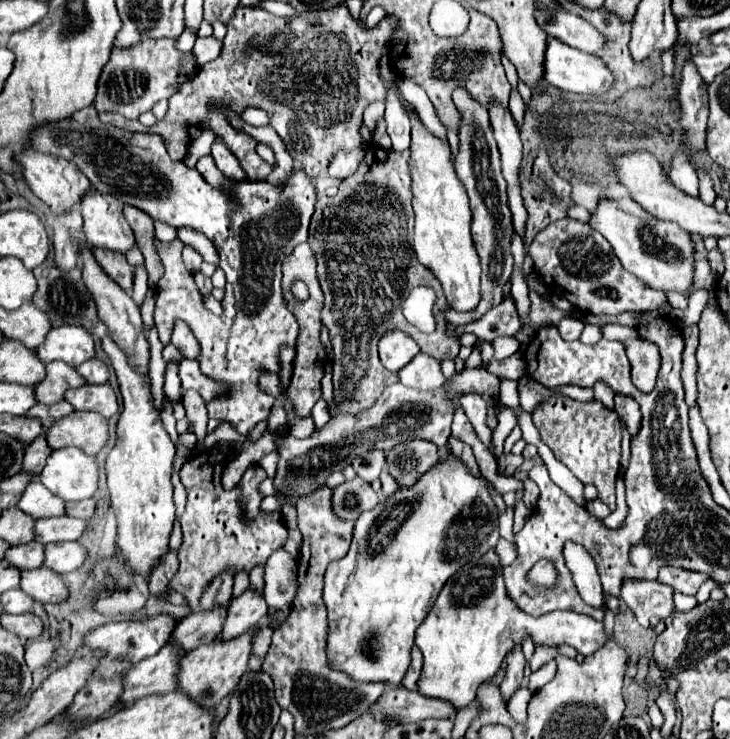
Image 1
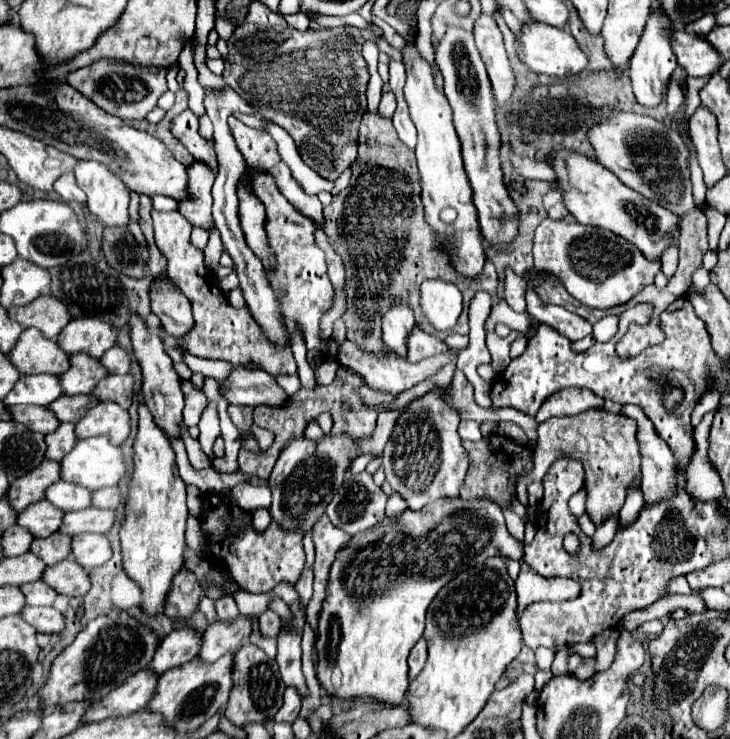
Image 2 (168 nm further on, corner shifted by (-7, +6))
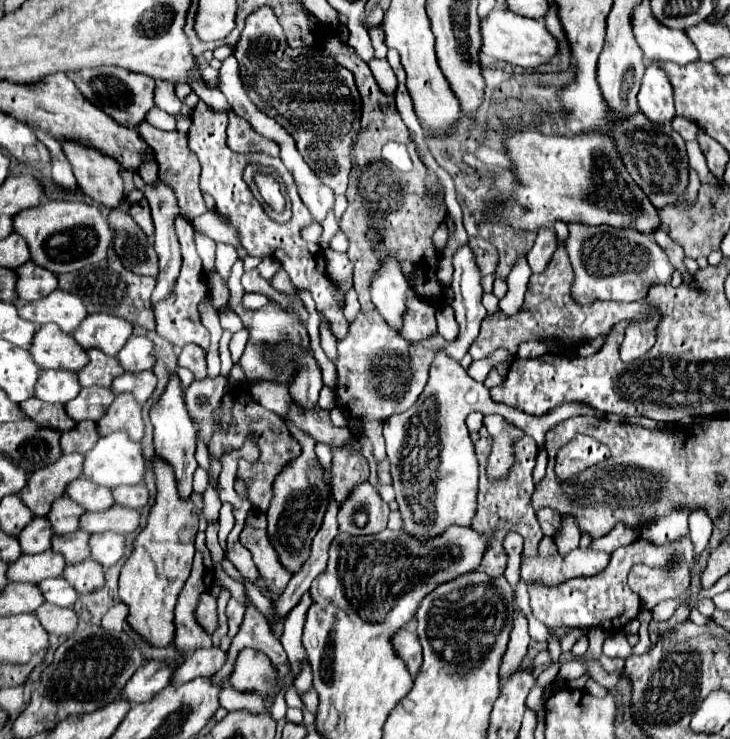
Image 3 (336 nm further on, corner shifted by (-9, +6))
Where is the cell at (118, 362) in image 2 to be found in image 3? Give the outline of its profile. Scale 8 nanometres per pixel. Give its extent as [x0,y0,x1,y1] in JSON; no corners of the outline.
[118,336,156,372]

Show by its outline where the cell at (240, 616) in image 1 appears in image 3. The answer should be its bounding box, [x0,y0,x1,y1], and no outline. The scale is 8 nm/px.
[170,648,226,686]

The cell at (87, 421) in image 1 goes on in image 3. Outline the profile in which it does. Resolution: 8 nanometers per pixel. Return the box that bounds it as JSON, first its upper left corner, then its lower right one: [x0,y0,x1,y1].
[98,394,144,442]

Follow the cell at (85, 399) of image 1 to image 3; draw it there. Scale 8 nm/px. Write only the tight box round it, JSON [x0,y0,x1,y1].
[112,370,156,404]

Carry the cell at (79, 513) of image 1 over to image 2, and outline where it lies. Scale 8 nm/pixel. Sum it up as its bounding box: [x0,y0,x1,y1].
[92,488,122,508]

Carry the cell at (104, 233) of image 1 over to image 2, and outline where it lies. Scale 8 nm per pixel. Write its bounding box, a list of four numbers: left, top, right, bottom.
[74,162,130,228]

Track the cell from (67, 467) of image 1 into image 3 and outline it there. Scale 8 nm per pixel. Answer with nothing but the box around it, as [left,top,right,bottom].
[84,432,146,488]

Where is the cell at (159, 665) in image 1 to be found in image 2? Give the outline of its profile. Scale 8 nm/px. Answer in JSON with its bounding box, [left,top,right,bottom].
[86,668,158,722]

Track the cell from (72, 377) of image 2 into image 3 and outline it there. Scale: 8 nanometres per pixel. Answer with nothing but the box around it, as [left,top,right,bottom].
[78,348,124,388]

